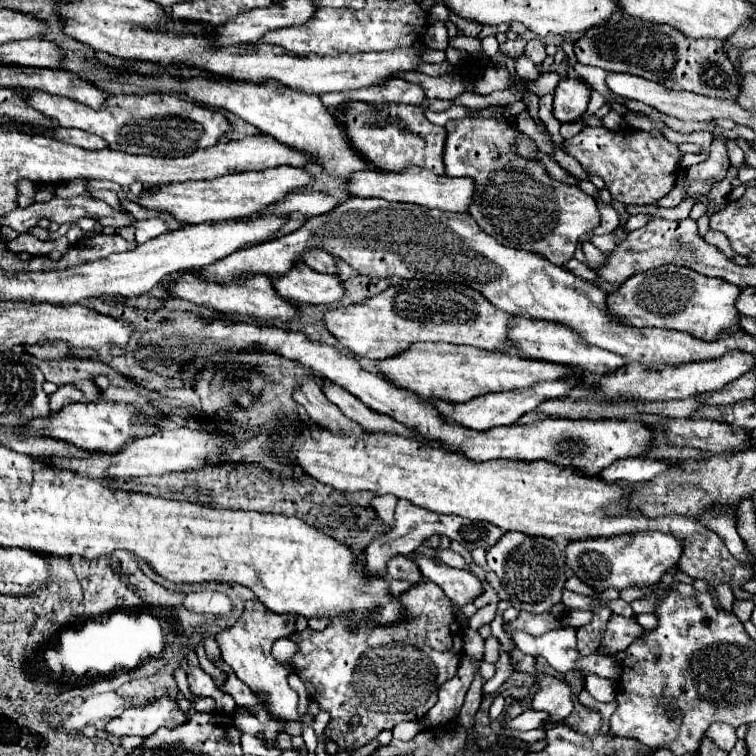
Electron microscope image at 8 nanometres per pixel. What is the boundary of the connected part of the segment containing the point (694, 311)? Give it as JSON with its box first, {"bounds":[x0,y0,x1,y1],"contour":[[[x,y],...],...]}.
{"bounds":[608,266,742,340],"contour":[[[660,266],[628,278],[616,292],[608,296],[608,310],[614,316],[626,318],[628,324],[646,328],[670,328],[688,332],[700,340],[718,340],[740,328],[742,314],[736,308],[740,288],[722,278],[708,278],[690,268]]]}

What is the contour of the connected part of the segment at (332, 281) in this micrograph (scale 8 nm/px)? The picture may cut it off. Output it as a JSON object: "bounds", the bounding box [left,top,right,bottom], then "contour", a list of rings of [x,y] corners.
{"bounds":[272,266,346,306],"contour":[[[298,266],[298,270],[292,270],[284,276],[272,276],[276,290],[296,302],[298,306],[304,304],[334,304],[344,298],[346,288],[342,286],[338,276],[318,274],[312,268]]]}

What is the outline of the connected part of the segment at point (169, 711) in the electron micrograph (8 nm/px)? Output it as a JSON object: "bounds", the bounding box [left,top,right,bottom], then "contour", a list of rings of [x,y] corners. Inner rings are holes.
{"bounds":[106,698,182,736],"contour":[[[160,698],[148,706],[134,706],[122,712],[122,716],[110,720],[106,730],[116,736],[152,736],[158,728],[174,728],[182,722],[182,714],[168,698]]]}

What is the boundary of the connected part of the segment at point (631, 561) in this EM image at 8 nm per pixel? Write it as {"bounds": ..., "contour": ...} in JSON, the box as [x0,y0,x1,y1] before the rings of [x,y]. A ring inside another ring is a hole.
{"bounds":[566,532,682,592],"contour":[[[662,532],[648,534],[628,534],[628,538],[616,540],[588,540],[588,542],[570,542],[566,546],[566,564],[568,570],[580,578],[590,588],[602,592],[614,588],[618,592],[630,586],[652,586],[658,584],[662,574],[670,570],[682,554],[682,546],[674,536]]]}

